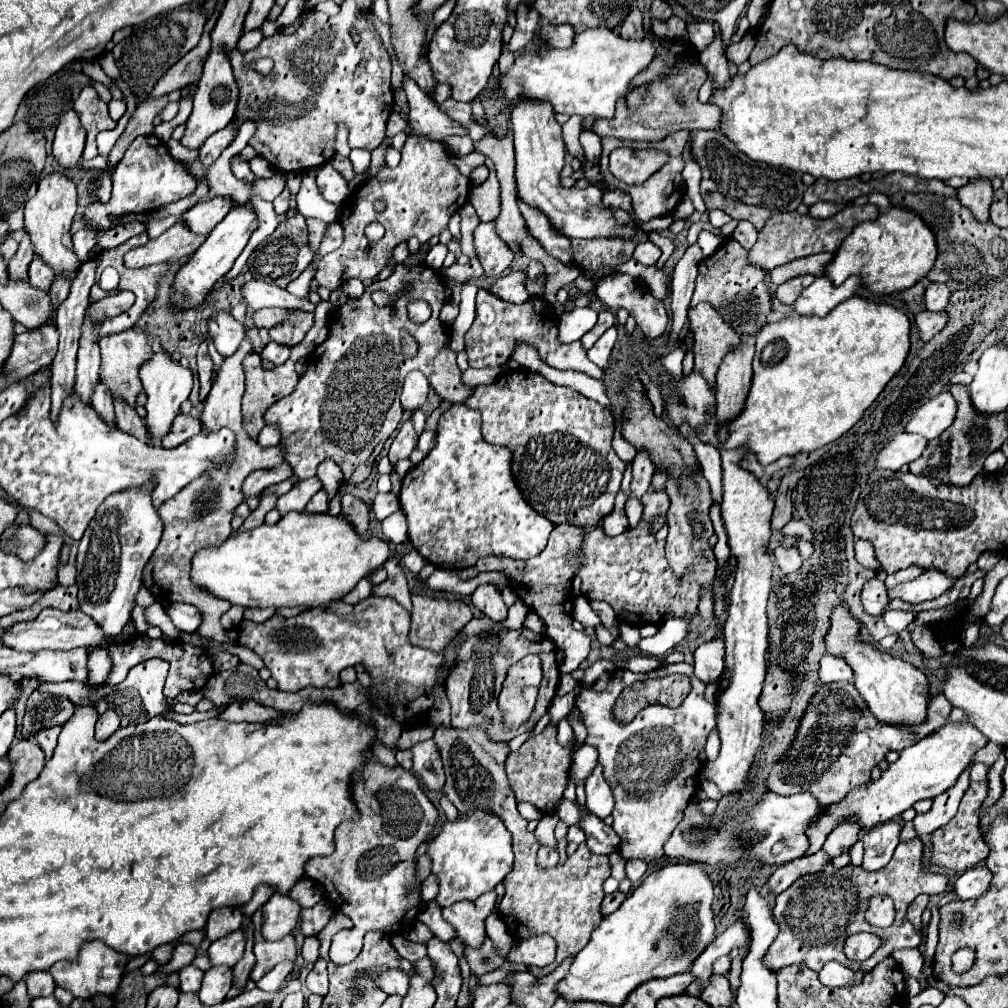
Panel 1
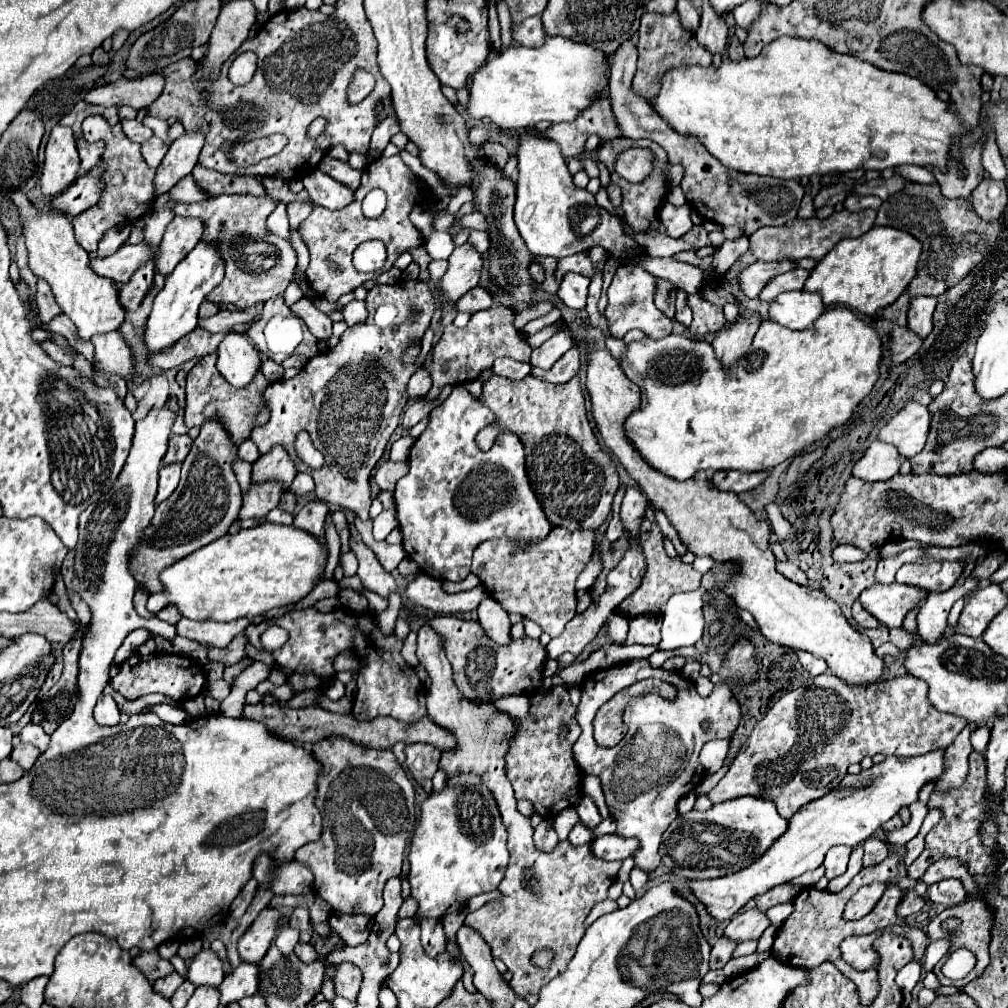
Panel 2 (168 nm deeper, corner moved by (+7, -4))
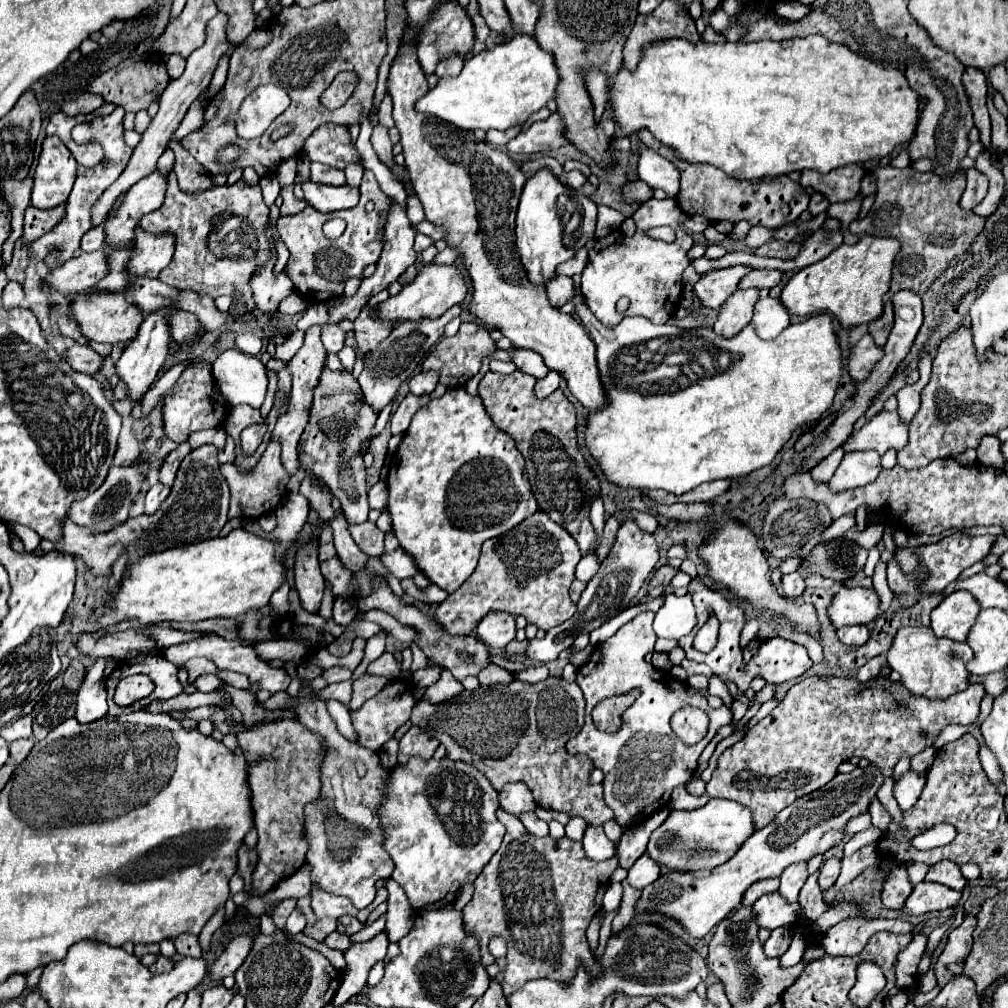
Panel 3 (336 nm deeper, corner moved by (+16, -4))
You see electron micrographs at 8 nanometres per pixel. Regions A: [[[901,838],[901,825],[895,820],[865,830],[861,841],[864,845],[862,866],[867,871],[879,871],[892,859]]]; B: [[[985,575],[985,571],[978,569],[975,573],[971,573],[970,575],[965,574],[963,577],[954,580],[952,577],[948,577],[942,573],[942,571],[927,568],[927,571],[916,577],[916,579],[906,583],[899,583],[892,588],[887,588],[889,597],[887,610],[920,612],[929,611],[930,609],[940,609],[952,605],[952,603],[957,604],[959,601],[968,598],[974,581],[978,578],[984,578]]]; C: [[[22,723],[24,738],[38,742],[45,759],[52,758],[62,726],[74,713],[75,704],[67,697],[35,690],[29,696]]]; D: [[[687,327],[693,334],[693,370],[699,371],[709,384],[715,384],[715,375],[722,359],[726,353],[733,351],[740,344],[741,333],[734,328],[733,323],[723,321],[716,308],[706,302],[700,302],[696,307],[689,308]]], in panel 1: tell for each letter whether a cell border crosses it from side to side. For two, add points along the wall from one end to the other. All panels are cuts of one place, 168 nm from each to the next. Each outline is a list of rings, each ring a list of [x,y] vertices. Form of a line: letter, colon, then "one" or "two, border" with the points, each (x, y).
A: one
B: two, border (955, 580), (947, 589), (928, 600), (917, 603), (904, 602), (899, 598), (889, 600)
C: two, border (61, 726), (54, 725), (43, 728), (36, 732), (32, 738)
D: one

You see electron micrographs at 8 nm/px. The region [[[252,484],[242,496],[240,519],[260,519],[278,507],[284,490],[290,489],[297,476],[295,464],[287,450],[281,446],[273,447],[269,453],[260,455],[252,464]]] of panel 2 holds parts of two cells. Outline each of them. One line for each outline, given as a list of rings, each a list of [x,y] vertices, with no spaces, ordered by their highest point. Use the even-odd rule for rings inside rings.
[[[281,446],[273,447],[269,453],[260,455],[252,467],[252,483],[276,482],[282,484],[284,490],[290,489],[291,482],[298,474],[287,450]]]
[[[266,482],[252,483],[249,490],[242,496],[240,519],[260,519],[267,517],[268,513],[278,507],[280,496],[284,493],[282,484]]]

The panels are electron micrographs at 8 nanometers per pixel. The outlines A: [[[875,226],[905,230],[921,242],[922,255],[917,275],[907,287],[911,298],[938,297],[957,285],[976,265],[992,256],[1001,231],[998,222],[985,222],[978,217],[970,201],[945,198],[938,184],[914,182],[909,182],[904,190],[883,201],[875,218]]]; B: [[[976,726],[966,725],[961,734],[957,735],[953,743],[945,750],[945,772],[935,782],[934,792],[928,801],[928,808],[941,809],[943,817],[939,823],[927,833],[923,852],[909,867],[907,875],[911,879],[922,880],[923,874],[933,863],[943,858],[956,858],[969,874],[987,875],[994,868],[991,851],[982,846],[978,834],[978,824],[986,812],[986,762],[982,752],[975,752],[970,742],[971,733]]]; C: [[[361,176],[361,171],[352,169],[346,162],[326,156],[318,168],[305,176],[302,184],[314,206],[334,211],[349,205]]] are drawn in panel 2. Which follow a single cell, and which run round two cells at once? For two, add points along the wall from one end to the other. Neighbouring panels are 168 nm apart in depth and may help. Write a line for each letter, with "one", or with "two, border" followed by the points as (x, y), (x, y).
A: one
B: two, border (973, 749), (967, 758), (968, 771), (965, 780), (945, 792), (934, 792)
C: two, border (319, 166), (324, 172), (342, 182), (353, 192)

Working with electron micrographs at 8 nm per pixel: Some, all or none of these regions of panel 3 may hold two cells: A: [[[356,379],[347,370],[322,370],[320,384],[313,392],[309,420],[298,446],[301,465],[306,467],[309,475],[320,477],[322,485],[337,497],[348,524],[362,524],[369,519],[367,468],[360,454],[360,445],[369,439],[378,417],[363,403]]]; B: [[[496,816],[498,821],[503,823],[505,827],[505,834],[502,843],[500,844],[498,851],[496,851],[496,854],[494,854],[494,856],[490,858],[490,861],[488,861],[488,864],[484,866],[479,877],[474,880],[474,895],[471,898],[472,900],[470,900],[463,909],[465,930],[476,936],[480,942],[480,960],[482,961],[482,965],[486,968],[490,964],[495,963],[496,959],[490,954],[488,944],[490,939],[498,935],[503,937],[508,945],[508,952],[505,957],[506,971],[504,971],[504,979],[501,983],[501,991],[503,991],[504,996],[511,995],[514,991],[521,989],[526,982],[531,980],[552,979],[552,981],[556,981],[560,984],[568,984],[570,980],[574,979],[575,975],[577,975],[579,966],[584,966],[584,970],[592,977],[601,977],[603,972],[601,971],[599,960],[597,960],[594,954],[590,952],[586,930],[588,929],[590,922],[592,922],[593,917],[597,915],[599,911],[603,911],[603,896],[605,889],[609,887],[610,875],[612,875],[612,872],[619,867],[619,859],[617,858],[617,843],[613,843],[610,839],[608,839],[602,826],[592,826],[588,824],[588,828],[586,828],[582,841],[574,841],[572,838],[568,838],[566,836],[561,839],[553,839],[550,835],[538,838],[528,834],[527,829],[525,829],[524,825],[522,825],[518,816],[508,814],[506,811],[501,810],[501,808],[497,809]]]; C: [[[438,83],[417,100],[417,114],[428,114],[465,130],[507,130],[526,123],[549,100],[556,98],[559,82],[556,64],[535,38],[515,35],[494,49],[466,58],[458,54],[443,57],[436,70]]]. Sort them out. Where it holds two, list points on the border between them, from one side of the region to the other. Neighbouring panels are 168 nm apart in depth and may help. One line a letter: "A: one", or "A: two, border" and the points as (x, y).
A: one
B: two, border (581, 841), (584, 852), (593, 860), (602, 861), (607, 858), (616, 858)
C: two, border (466, 58), (456, 75), (444, 75), (438, 78)

